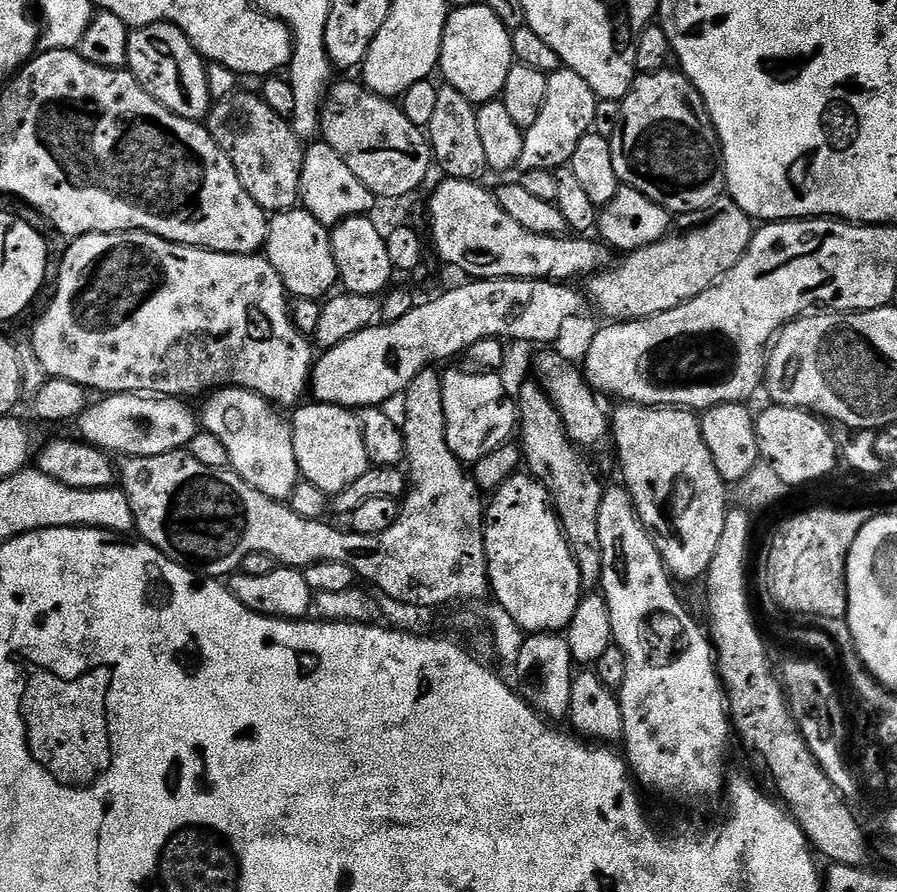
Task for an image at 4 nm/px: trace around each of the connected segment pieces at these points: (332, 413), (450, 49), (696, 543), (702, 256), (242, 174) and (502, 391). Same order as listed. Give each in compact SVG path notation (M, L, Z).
M311 403L297 407L293 411L297 412L290 416L294 454L303 479L318 486L325 494L335 494L366 474L370 466L366 442L362 442L362 430L355 411L340 408L337 404Z
M487 3L457 8L449 15L438 65L447 87L458 90L474 105L487 104L497 99L506 86L506 74L510 74L513 63L512 32Z
M627 402L619 407L610 416L610 436L613 441L616 439L616 448L620 451L620 464L624 467L623 487L634 498L642 526L650 534L654 546L658 546L662 562L677 581L707 577L710 562L714 562L714 550L718 550L718 541L726 527L730 488L718 474L710 450L706 450L697 413L683 408L650 408Z
M730 198L715 200L704 211L695 213L693 224L685 228L677 227L669 231L658 242L646 246L642 250L621 255L611 266L603 272L597 272L587 277L588 296L592 304L608 322L623 322L625 320L645 320L651 316L662 314L666 310L674 310L702 294L707 288L713 288L729 270L740 261L742 254L752 241L754 221L747 216Z
M237 90L213 103L206 117L208 132L230 158L246 194L263 212L275 214L297 207L304 165L305 141L285 117L266 106L263 95Z
M452 368L442 376L442 410L446 410L446 442L450 450L465 465L475 466L479 460L486 458L494 450L513 439L518 428L518 404L508 397L508 388L504 380L492 370L471 370L463 372L460 368Z

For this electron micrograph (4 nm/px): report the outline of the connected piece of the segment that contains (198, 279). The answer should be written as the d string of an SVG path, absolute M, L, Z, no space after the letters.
M91 232L77 236L71 241L68 253L60 264L60 277L56 280L56 297L52 305L44 312L44 317L36 324L30 343L38 362L42 362L45 373L58 380L78 382L86 390L97 388L100 394L134 392L137 394L155 394L160 398L189 398L200 396L222 388L245 388L258 393L262 399L273 405L292 404L296 406L305 399L312 378L313 345L305 333L296 329L292 321L290 293L284 289L278 270L263 255L239 256L225 252L207 252L204 248L191 248L185 244L175 244L149 232Z

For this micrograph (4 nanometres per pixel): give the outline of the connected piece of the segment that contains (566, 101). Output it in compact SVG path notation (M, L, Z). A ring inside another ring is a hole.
M561 66L556 72L548 73L546 86L546 106L542 106L542 114L538 114L538 122L524 129L524 145L519 167L524 172L530 170L553 171L571 165L574 150L578 150L578 142L593 131L594 110L598 97L586 81L574 74L574 70Z

